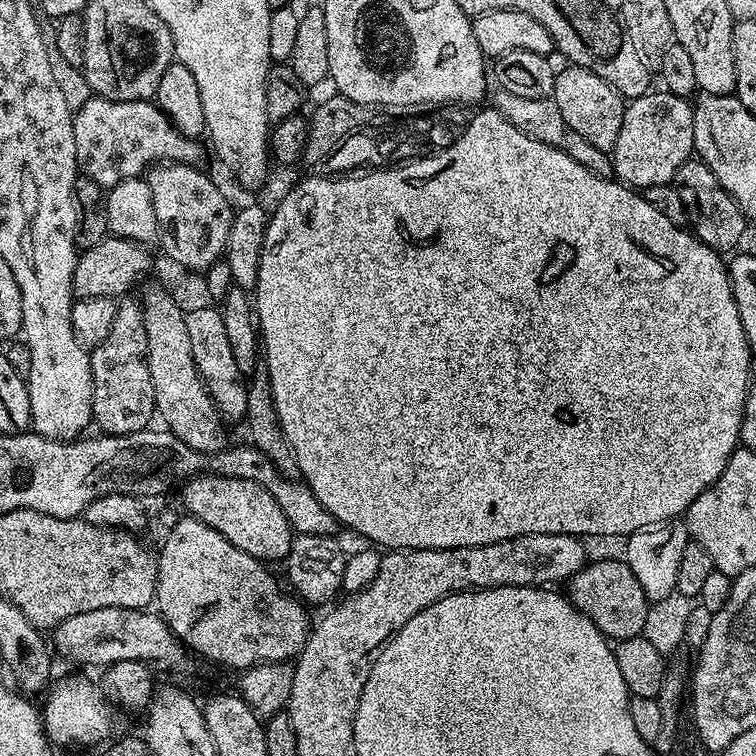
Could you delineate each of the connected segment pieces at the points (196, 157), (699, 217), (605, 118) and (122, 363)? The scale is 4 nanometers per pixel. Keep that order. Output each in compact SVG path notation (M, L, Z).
M92 94L87 102L74 112L74 150L76 166L83 175L89 176L102 190L113 188L119 180L129 180L135 176L143 177L149 166L157 162L199 165L204 152L199 139L182 134L166 118L164 111L152 100L131 100L118 102Z
M689 158L685 164L678 166L678 174L674 174L671 185L678 190L678 198L682 198L682 206L686 206L692 235L721 254L731 253L741 247L740 239L743 238L744 231L750 227L749 221L742 214L738 202L730 198L722 182L714 178L714 170L710 170L710 166L703 164L699 158Z
M561 67L556 74L551 99L555 100L569 132L582 134L582 138L598 146L598 150L611 153L618 142L618 133L622 131L626 100L618 90L614 90L614 86L610 86L610 82L606 82L606 78L598 78L598 74L585 68Z
M124 298L117 303L114 326L110 334L95 348L92 357L92 419L101 433L110 436L128 436L132 432L143 432L154 420L156 399L154 386L150 382L148 347L144 312L139 299Z

